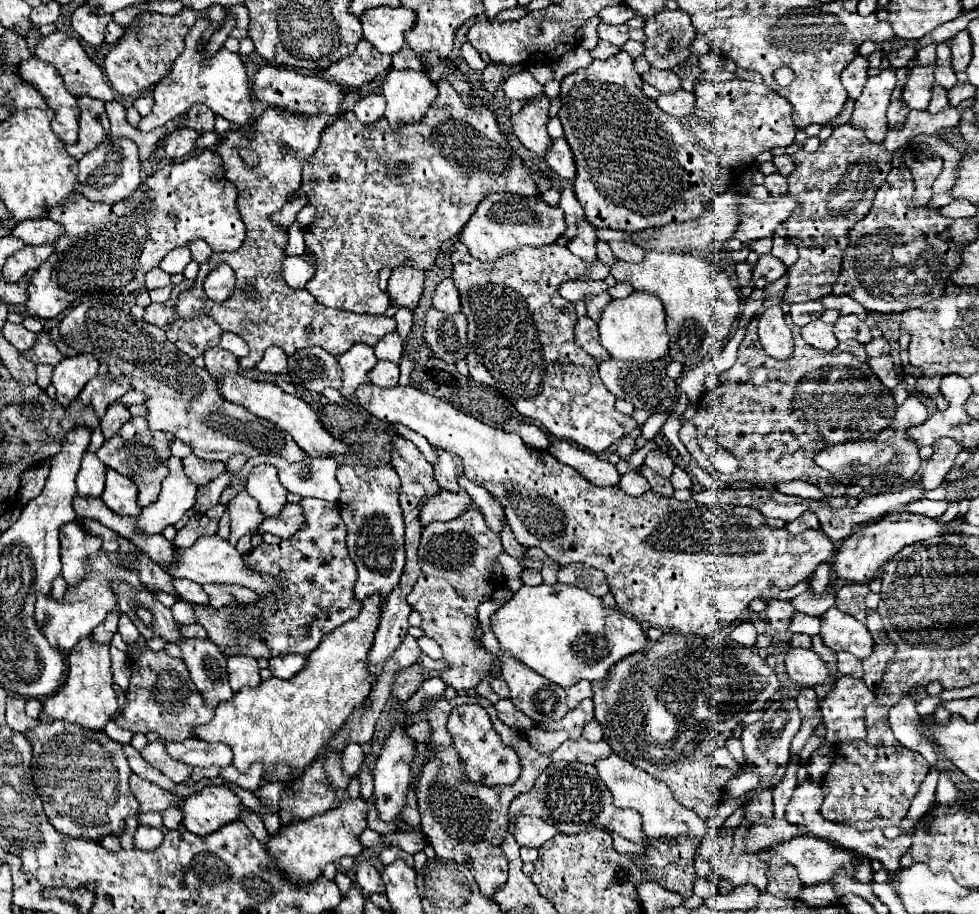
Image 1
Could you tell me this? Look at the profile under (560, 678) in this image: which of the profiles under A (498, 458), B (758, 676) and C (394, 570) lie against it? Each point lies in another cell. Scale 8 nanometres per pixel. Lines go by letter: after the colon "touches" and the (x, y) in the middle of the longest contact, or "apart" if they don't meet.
A: touches (629, 615)
B: touches (619, 661)
C: apart

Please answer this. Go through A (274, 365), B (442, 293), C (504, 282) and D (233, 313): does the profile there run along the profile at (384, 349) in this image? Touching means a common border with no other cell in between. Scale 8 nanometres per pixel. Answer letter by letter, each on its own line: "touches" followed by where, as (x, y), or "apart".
A: apart
B: apart
C: apart
D: touches (383, 337)

